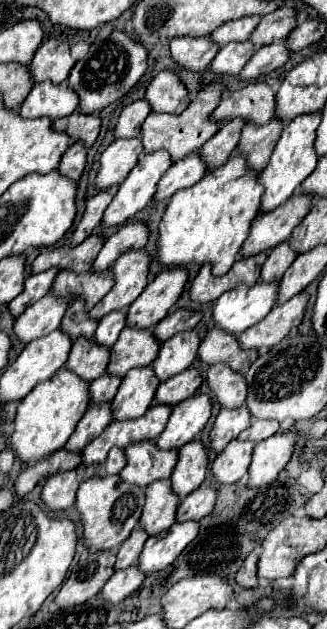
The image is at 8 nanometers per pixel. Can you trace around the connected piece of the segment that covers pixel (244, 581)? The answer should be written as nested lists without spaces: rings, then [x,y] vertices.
[[[250,552],[242,566],[236,572],[236,582],[244,588],[256,588],[258,586],[258,576],[256,576],[256,552]]]

